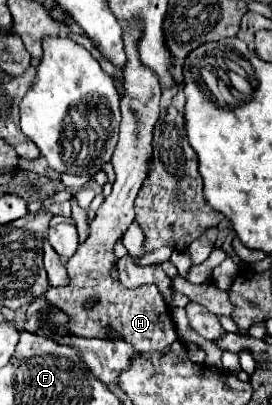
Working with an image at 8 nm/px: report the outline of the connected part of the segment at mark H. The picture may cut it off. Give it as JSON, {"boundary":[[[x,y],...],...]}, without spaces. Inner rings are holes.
{"boundary":[[[122,25],[124,29],[124,49],[126,49],[126,57],[128,57],[128,65],[126,65],[126,93],[130,93],[130,101],[134,101],[134,107],[138,109],[138,113],[130,113],[130,101],[122,101],[120,109],[122,109],[122,123],[120,123],[120,141],[114,149],[114,171],[116,171],[116,181],[114,181],[114,189],[112,193],[104,199],[104,203],[100,205],[100,209],[96,211],[94,221],[90,223],[90,235],[84,243],[80,243],[78,251],[68,259],[66,269],[68,269],[68,277],[70,283],[64,287],[52,287],[46,291],[46,301],[50,301],[52,307],[60,309],[62,313],[68,315],[68,323],[66,329],[74,335],[80,337],[102,337],[102,339],[110,339],[112,333],[106,329],[110,327],[112,331],[116,331],[118,337],[122,337],[124,341],[128,341],[134,349],[138,351],[154,351],[154,349],[164,349],[166,345],[170,345],[170,341],[178,339],[178,331],[176,325],[172,321],[172,313],[168,309],[168,303],[164,301],[164,295],[160,293],[158,285],[144,285],[138,289],[124,289],[120,285],[120,281],[114,281],[110,275],[110,267],[112,263],[116,263],[116,255],[114,255],[114,243],[118,237],[122,237],[122,233],[130,227],[130,223],[134,221],[134,197],[138,195],[144,179],[146,179],[146,163],[148,157],[152,155],[152,131],[154,125],[158,121],[158,103],[160,103],[160,89],[158,89],[158,81],[154,81],[154,73],[150,73],[150,69],[142,69],[142,63],[138,61],[138,51],[134,49],[134,33],[130,33],[130,29],[126,29],[126,25]],[[90,299],[96,299],[96,305],[86,307],[86,303]]]}

